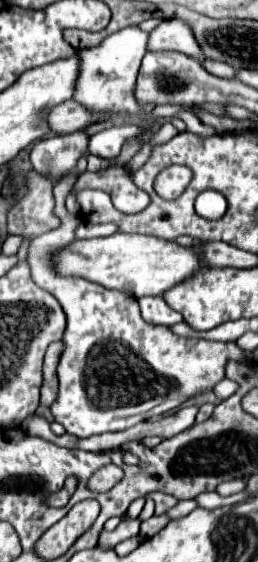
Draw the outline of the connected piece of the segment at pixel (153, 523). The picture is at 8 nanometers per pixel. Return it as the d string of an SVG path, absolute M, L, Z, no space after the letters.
M154 515L154 517L146 519L146 521L142 521L142 525L140 525L140 537L152 537L152 535L156 535L162 527L168 525L168 521L170 521L168 515Z

